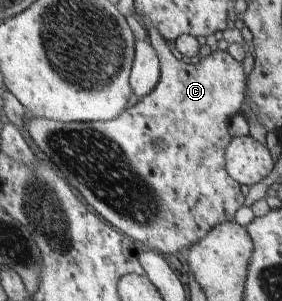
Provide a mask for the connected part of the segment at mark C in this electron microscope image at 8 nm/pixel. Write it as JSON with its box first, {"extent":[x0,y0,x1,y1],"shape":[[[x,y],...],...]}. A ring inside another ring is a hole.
{"extent":[26,17,248,253],"shape":[[[142,17],[142,20],[139,21],[144,26],[147,36],[152,42],[153,47],[155,47],[155,51],[158,52],[159,61],[162,64],[162,78],[159,81],[158,87],[155,87],[155,90],[150,95],[140,99],[116,119],[110,121],[61,122],[55,119],[48,119],[47,117],[36,118],[34,115],[29,116],[26,123],[26,135],[38,153],[55,165],[66,177],[66,180],[74,190],[83,199],[87,199],[95,207],[95,212],[99,211],[103,218],[114,228],[130,236],[133,240],[141,242],[150,250],[158,250],[162,253],[186,252],[189,247],[195,246],[195,243],[206,237],[216,226],[219,226],[221,223],[234,222],[238,212],[245,205],[245,195],[241,191],[242,184],[235,181],[231,177],[230,172],[227,171],[226,152],[227,147],[230,147],[231,141],[234,139],[230,131],[231,119],[234,119],[235,115],[243,112],[242,108],[246,103],[245,87],[248,87],[247,75],[245,75],[243,63],[235,59],[227,50],[221,51],[219,49],[202,60],[193,60],[191,63],[185,63],[185,61],[181,61],[181,59],[177,59],[173,55],[169,43],[163,39],[163,35],[157,31],[157,27],[153,27],[149,23],[149,19]],[[159,142],[163,146],[161,151],[155,150],[155,145]]]}

